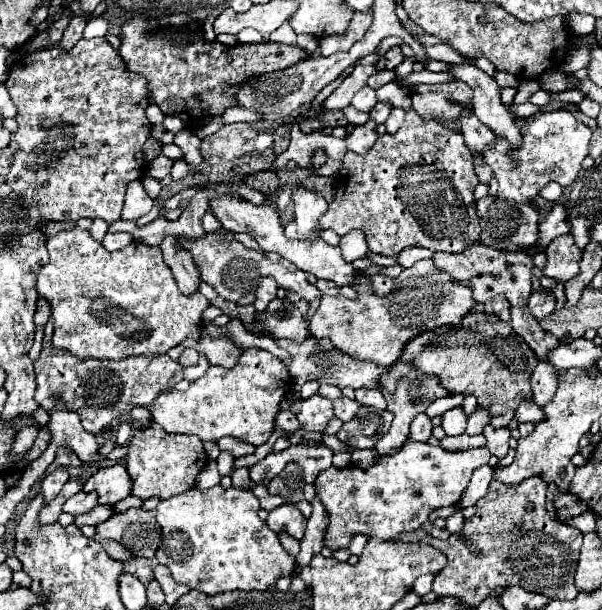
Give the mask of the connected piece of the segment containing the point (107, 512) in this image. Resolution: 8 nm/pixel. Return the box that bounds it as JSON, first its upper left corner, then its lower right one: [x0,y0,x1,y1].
[74,505,114,527]

